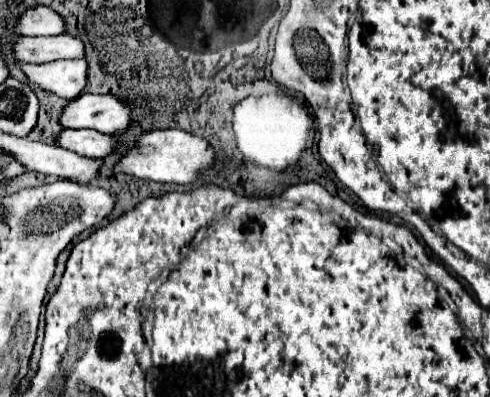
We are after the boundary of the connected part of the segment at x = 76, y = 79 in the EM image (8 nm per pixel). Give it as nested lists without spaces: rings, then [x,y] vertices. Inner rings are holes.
[[[60,59],[40,65],[20,63],[18,67],[32,85],[62,99],[76,99],[86,87],[88,65],[84,59]]]

